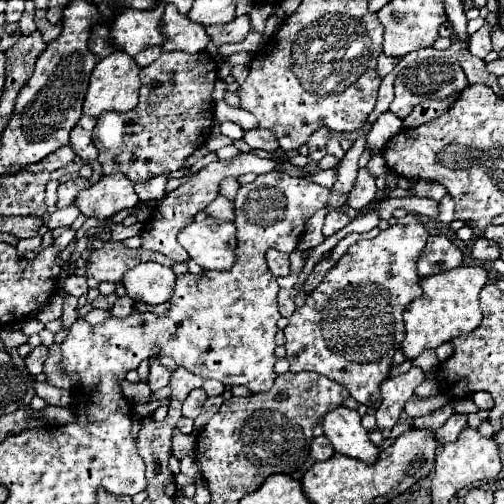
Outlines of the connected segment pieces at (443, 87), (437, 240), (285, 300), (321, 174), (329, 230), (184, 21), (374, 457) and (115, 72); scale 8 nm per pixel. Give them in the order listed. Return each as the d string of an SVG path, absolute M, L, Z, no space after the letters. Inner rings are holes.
M434 59L434 61L410 63L408 67L400 69L398 75L396 75L396 81L394 81L396 97L390 105L390 111L394 115L398 115L400 119L406 119L418 103L422 103L426 99L452 99L452 95L460 93L466 87L468 87L468 79L466 79L462 67L456 61Z
M444 235L428 237L428 243L418 259L420 277L446 273L462 265L462 251Z
M296 287L278 291L278 309L280 309L280 315L286 317L286 319L294 313L294 297L296 297L296 293L298 293Z
M326 169L326 171L318 171L318 173L310 173L308 177L312 181L316 181L318 185L324 185L330 189L334 185L334 175L336 175L336 169Z
M332 209L332 211L328 211L328 215L326 215L326 223L324 223L324 229L322 229L324 237L334 235L334 233L340 231L342 227L346 227L350 221L352 221L352 217L348 217L346 211L342 211L342 209L338 209L338 211Z
M166 5L162 15L162 35L164 45L162 51L184 51L184 53L200 53L210 43L206 29L186 15L180 15L174 5Z
M338 407L324 415L324 435L334 445L336 453L360 459L364 463L378 461L378 447L370 441L368 431L360 423L358 411Z
M114 51L106 59L98 61L92 71L92 77L90 77L88 95L84 99L84 115L98 119L100 113L104 113L104 111L130 111L130 109L134 109L138 105L138 91L140 91L138 73L140 73L140 67L124 51Z

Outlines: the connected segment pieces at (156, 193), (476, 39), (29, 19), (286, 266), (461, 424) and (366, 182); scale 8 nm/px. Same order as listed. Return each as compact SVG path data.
M158 175L154 179L148 179L146 183L136 183L136 195L140 201L150 201L150 199L162 199L166 195L166 177Z
M484 23L480 27L480 31L476 31L472 37L470 37L470 53L484 59L490 51L492 51L492 43L490 43L490 37L492 33L498 29L498 25L490 25L490 23Z
M26 1L26 11L20 19L20 29L22 29L22 35L30 35L36 31L36 27L34 27L34 3L32 1Z
M270 249L266 253L266 261L268 261L268 267L270 271L276 275L276 277L284 277L290 273L290 263L288 263L288 255L286 253L280 253L276 249Z
M460 413L452 415L452 417L434 433L436 443L438 443L438 445L446 445L446 443L454 441L464 427L466 427L466 415L460 415Z
M362 167L358 171L358 179L356 179L356 185L354 185L354 191L350 193L350 199L348 199L348 205L352 209L362 209L366 205L370 205L376 197L376 183L374 183L374 177L372 173Z

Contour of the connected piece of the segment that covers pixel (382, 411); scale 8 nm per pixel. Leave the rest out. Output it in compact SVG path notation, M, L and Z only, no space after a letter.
M412 367L408 373L402 373L398 377L388 377L386 383L382 383L382 405L376 411L378 429L384 435L384 439L390 437L392 427L398 423L404 403L414 395L414 389L422 383L424 373L420 367Z

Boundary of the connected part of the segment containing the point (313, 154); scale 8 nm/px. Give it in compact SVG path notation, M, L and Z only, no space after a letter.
M324 127L322 129L318 129L312 137L310 137L310 141L308 141L308 149L310 149L310 159L312 161L320 161L324 155L326 155L326 143L328 143L328 139L330 139L330 131L326 131Z

